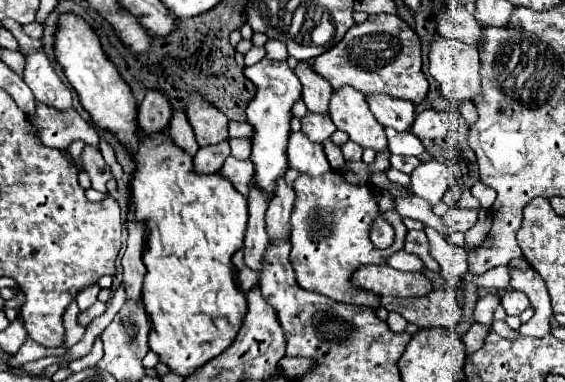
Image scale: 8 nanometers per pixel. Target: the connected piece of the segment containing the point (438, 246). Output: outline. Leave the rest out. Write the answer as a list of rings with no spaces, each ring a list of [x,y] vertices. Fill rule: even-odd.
[[[424,227],[430,241],[430,255],[440,263],[440,275],[446,289],[458,289],[466,273],[466,251],[446,241],[442,233],[432,227]]]

